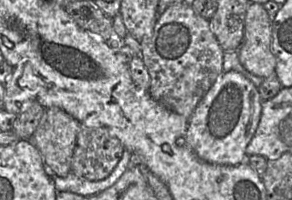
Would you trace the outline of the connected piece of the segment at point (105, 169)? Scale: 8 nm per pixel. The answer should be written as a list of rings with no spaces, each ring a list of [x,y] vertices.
[[[80,125],[71,172],[88,181],[104,180],[120,161],[124,149],[120,140],[107,128]]]

